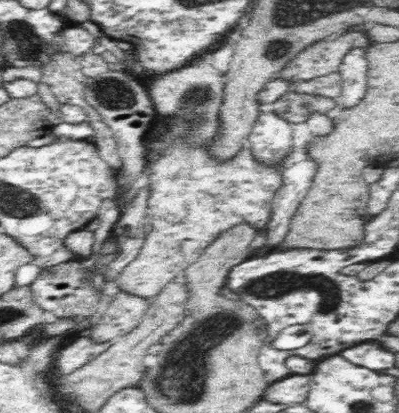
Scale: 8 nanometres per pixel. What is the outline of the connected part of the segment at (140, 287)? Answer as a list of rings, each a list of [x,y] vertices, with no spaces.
[[[209,55],[197,59],[191,67],[183,71],[171,72],[155,78],[147,83],[147,90],[153,100],[158,121],[164,123],[164,132],[158,140],[151,140],[151,199],[148,199],[148,234],[145,243],[129,265],[119,273],[118,286],[126,293],[153,299],[165,287],[166,283],[176,276],[184,275],[188,267],[200,258],[203,250],[217,239],[217,235],[237,223],[253,223],[255,229],[265,230],[266,223],[271,215],[272,199],[275,191],[281,187],[282,177],[277,170],[259,166],[247,149],[243,149],[231,163],[215,163],[207,157],[207,153],[199,145],[211,141],[211,135],[217,131],[217,113],[223,101],[224,76],[219,70],[209,65]]]

